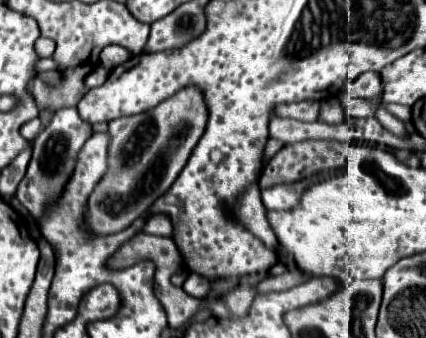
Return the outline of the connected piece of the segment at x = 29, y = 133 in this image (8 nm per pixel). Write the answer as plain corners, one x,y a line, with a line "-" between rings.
38,118
26,122
26,124
20,128
20,134
22,134
26,140
34,140
38,132
40,132
40,120
38,120

